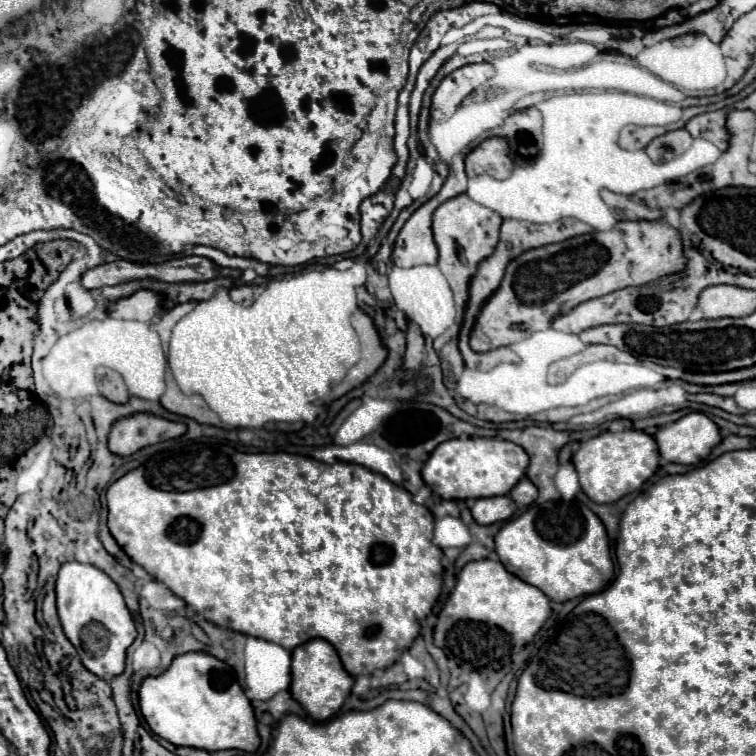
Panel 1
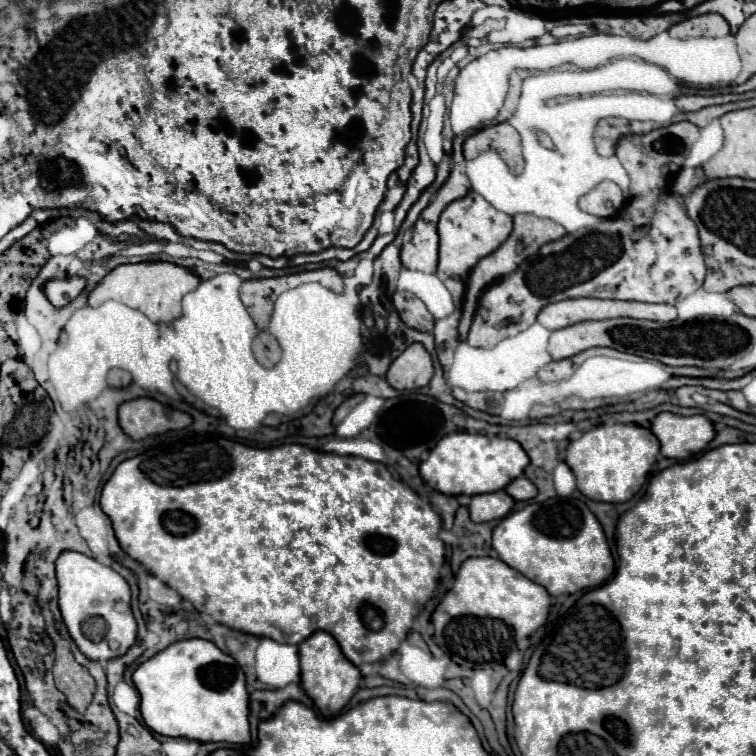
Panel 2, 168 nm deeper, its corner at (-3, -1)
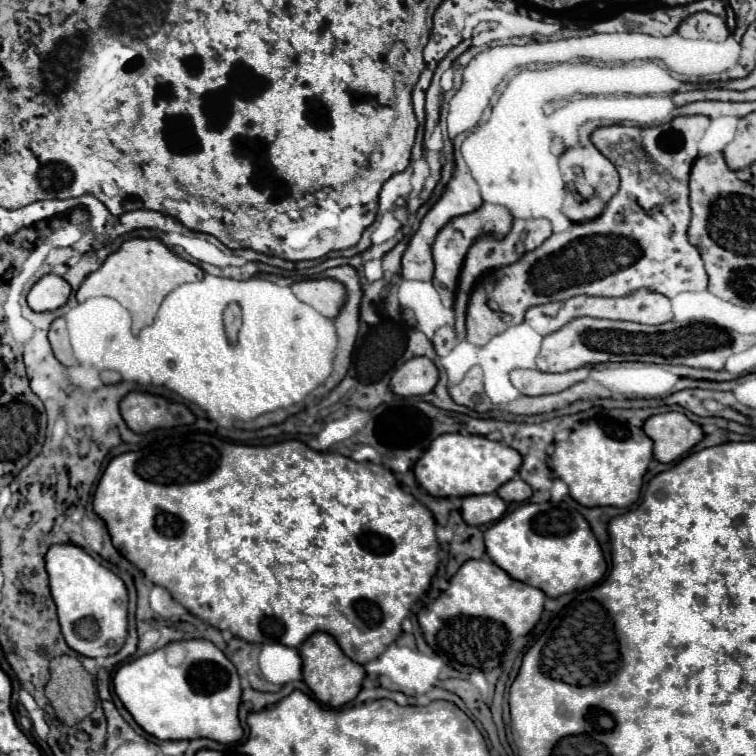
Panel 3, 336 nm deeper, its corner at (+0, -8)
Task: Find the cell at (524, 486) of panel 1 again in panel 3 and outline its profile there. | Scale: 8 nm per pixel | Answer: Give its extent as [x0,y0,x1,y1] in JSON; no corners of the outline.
[498,477,532,503]

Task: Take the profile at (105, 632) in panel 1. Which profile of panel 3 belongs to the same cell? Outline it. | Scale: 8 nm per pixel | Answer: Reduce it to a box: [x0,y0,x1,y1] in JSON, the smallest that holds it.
[46,545,128,657]

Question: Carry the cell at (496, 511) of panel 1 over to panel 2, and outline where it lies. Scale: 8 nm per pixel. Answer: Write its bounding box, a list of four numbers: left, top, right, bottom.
[469,492,513,522]

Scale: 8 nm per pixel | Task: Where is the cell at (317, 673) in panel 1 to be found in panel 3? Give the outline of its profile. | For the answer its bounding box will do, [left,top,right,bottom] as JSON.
[298,633,364,709]

